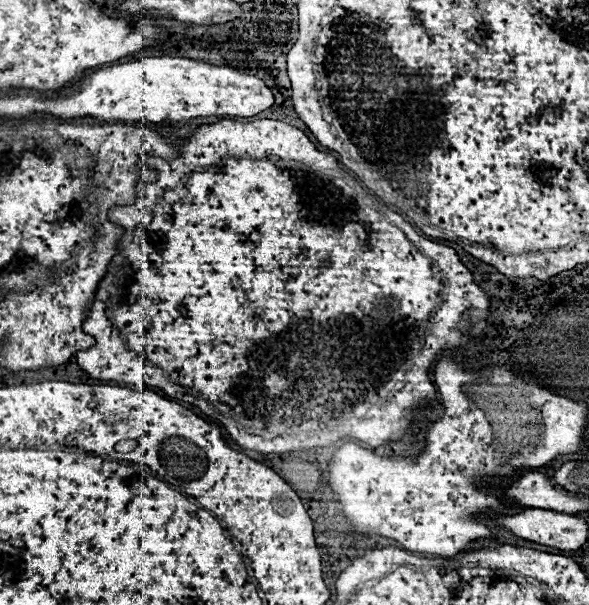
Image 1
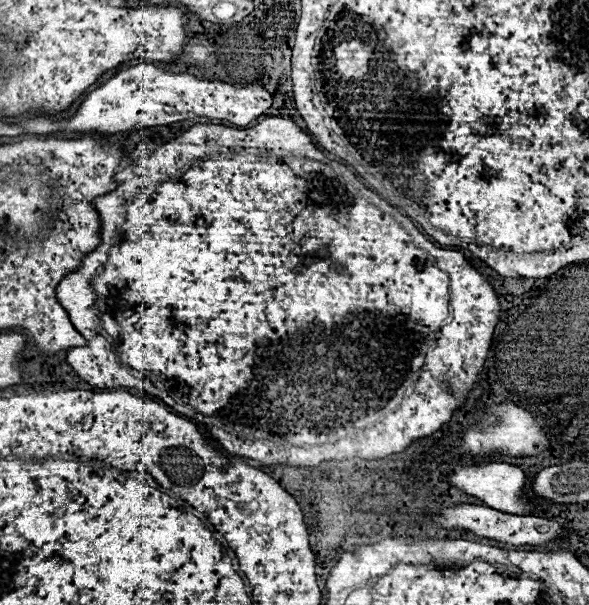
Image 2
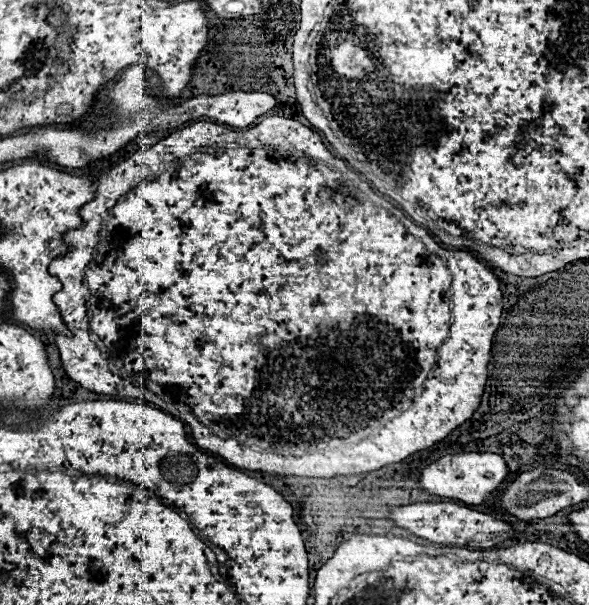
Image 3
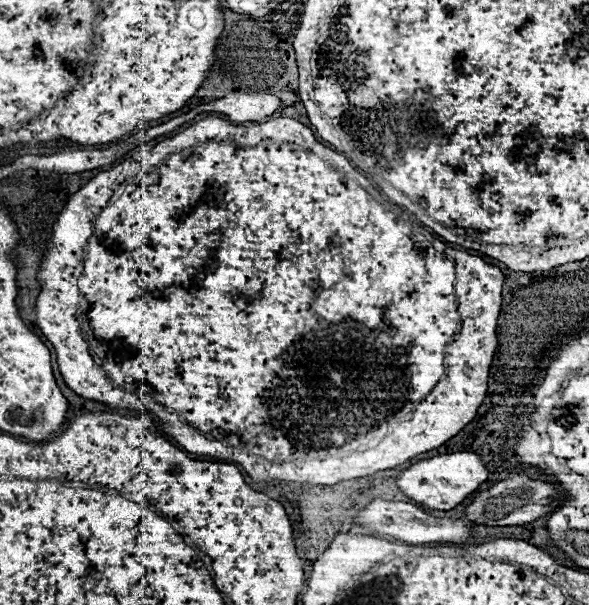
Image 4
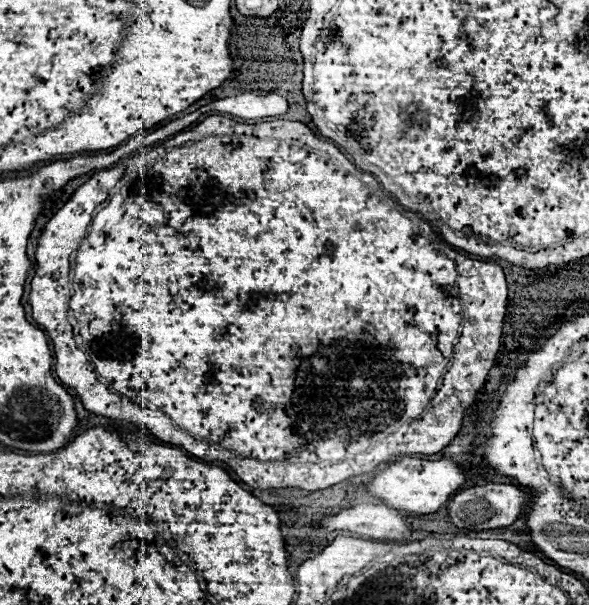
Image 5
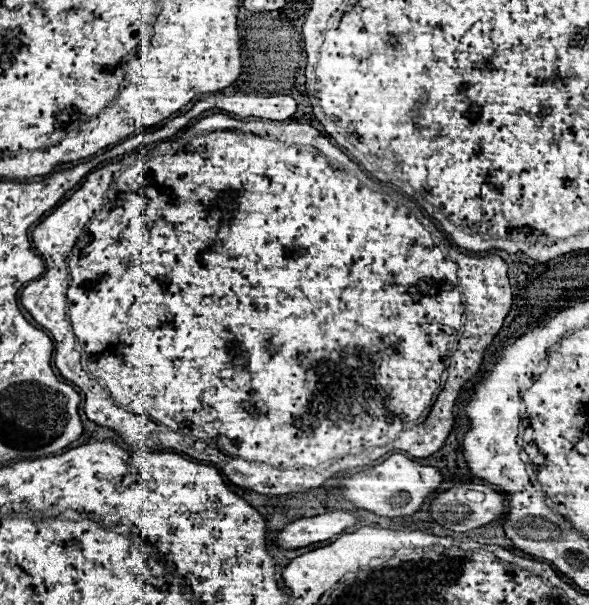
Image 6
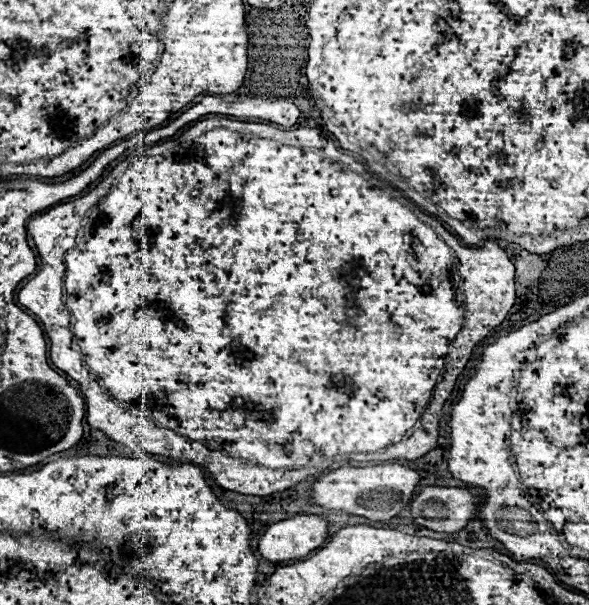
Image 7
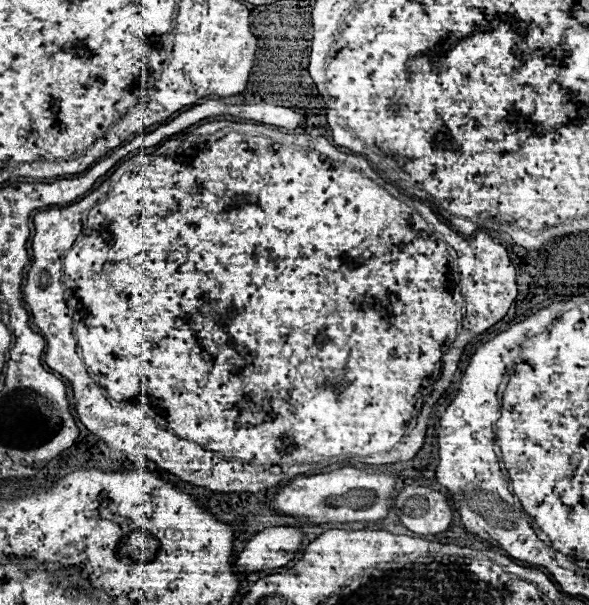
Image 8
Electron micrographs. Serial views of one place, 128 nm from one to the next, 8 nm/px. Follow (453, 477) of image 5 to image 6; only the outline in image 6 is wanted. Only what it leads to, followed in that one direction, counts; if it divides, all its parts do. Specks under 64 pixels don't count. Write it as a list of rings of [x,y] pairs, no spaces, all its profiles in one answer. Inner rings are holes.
[[[392,454],[382,464],[358,472],[352,478],[346,478],[342,486],[342,494],[344,500],[356,504],[358,508],[374,512],[378,516],[394,518],[394,516],[408,516],[418,512],[422,504],[426,504],[426,500],[440,488],[442,482],[444,476],[436,466],[422,466],[414,460],[408,460],[404,454]]]

